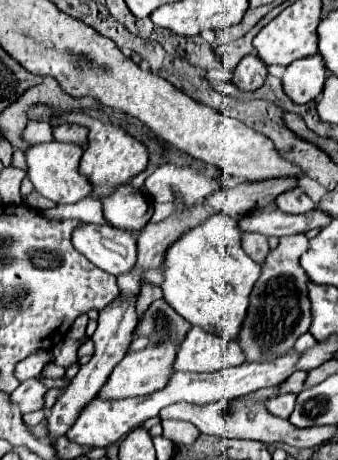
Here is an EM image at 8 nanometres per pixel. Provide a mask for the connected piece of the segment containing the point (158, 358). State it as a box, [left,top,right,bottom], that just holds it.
[98,342,176,398]

